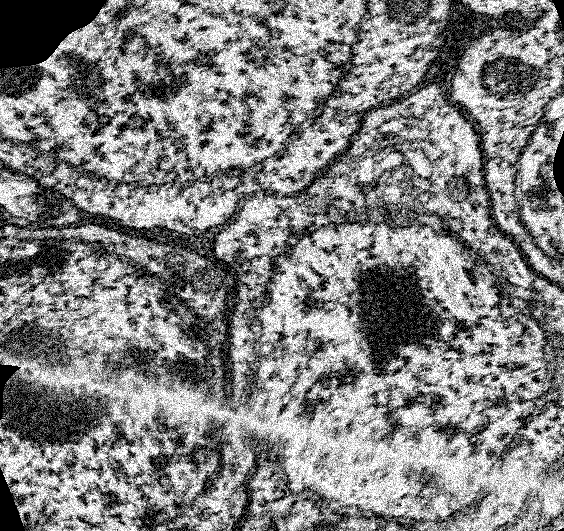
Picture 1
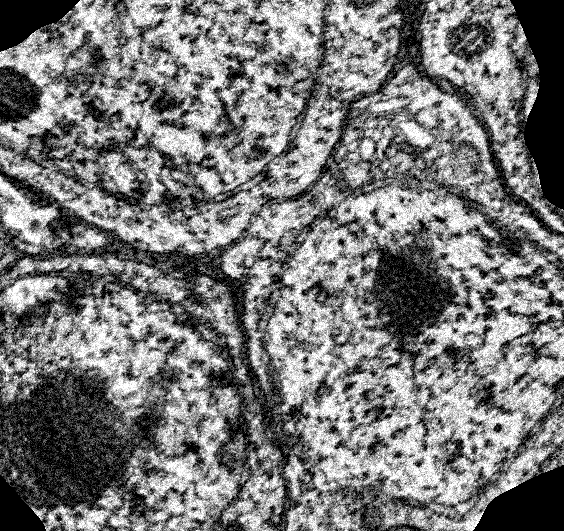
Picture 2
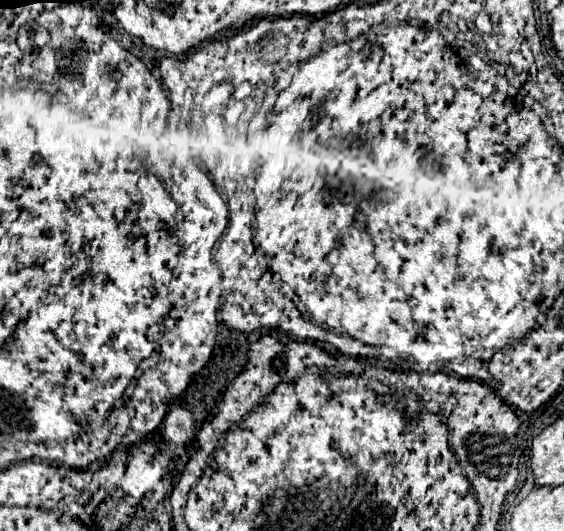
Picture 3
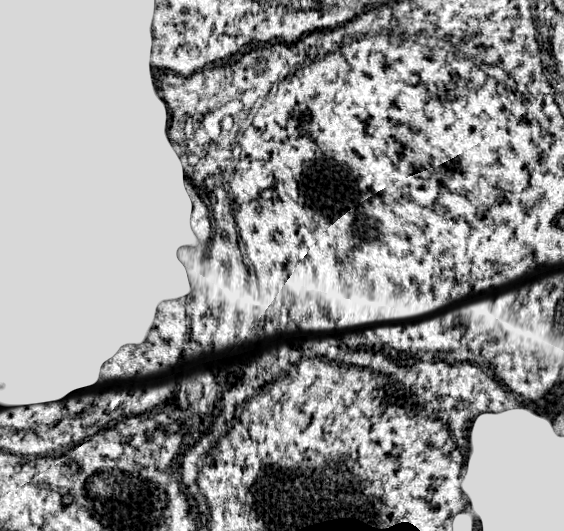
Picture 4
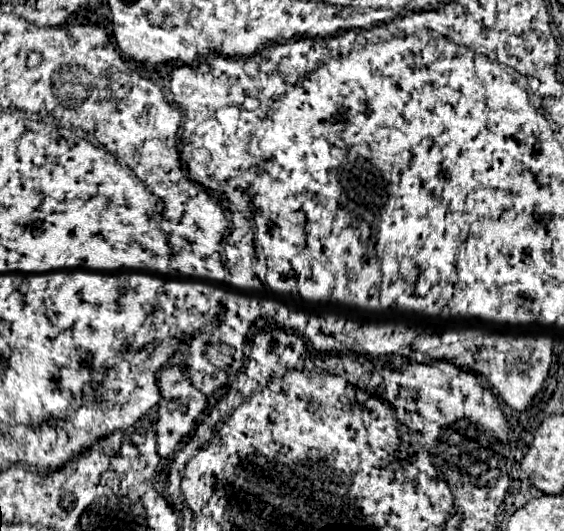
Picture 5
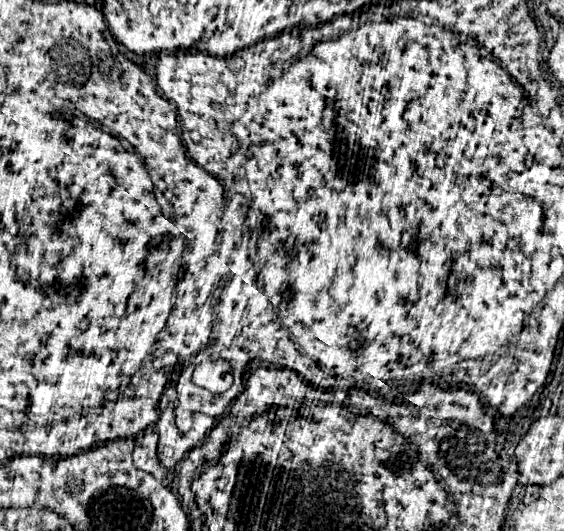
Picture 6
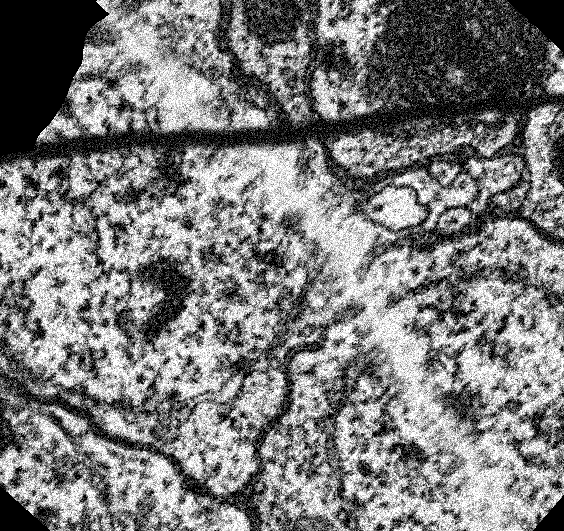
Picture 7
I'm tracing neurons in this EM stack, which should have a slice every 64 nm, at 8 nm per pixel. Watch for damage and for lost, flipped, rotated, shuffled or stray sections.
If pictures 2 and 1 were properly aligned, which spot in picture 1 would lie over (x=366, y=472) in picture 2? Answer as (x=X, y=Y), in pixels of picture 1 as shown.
(x=328, y=489)

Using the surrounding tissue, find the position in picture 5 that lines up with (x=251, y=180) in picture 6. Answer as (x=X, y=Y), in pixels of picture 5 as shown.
(x=252, y=206)

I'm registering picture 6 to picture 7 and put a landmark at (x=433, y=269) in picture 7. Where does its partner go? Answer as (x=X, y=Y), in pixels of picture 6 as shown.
(x=154, y=359)

